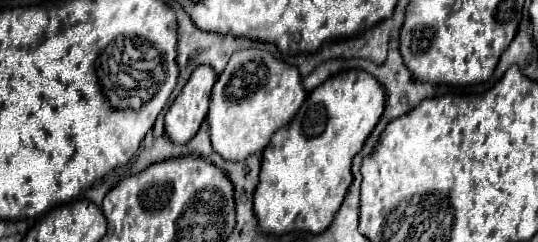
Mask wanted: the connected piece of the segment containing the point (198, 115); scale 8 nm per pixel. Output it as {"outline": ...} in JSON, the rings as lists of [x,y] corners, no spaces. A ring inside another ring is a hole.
{"outline":[[[200,65],[174,99],[166,113],[166,135],[174,143],[186,143],[196,135],[208,113],[210,91],[216,83],[216,77],[218,75],[214,69],[210,69],[210,65]]]}

